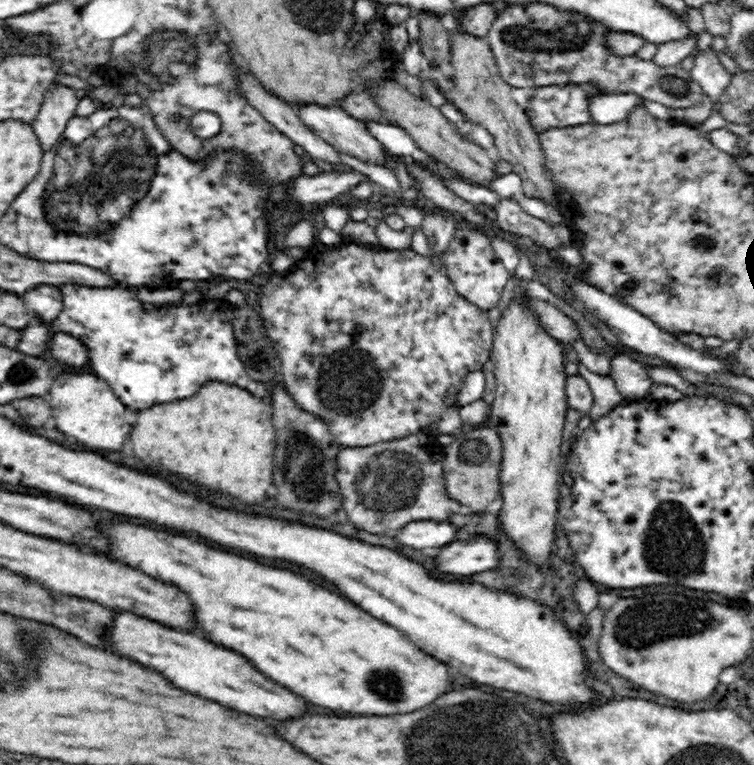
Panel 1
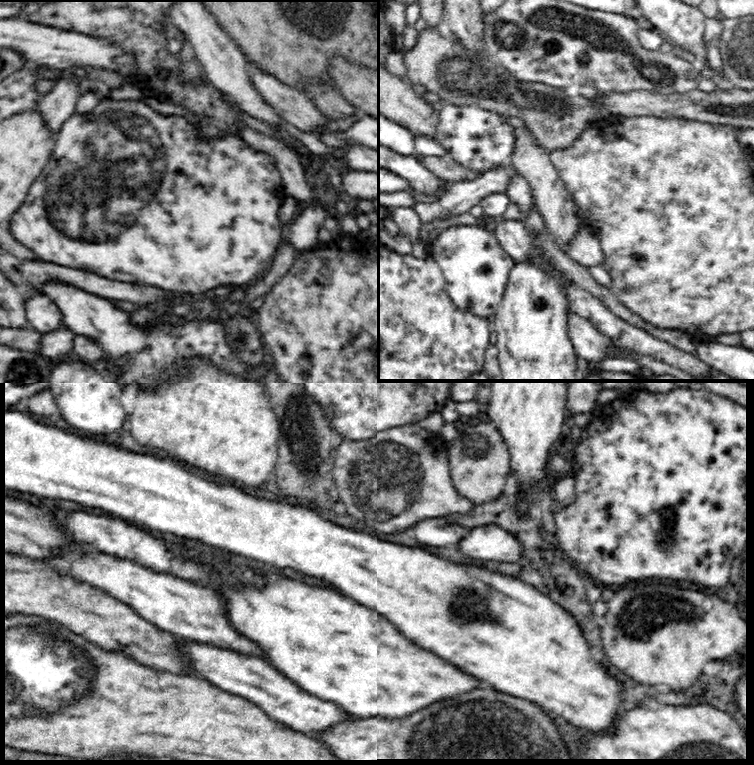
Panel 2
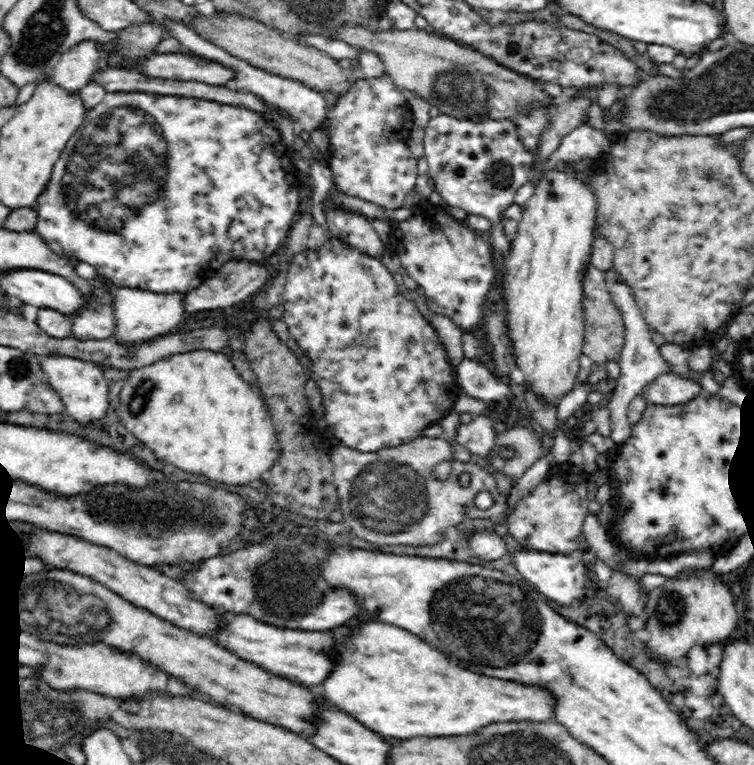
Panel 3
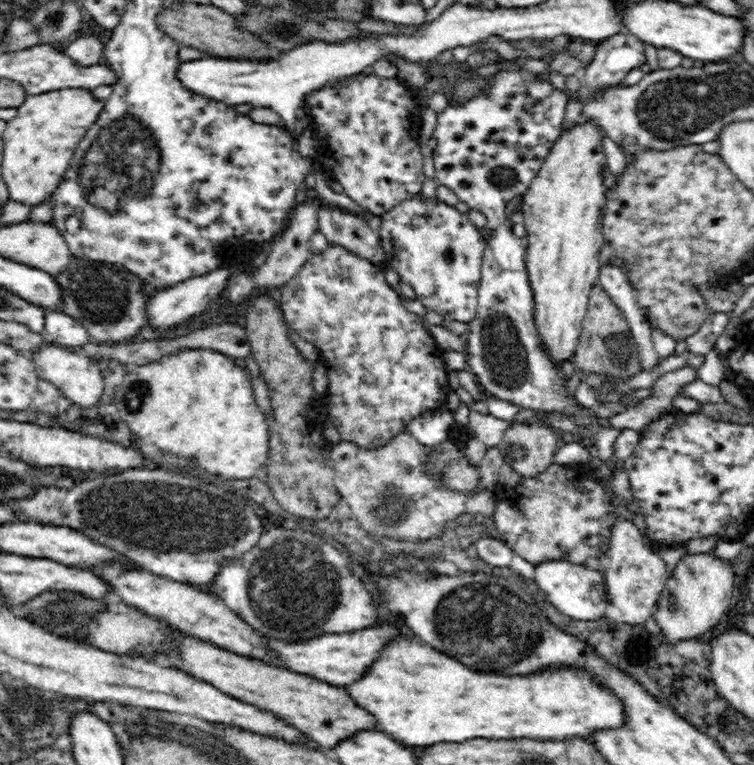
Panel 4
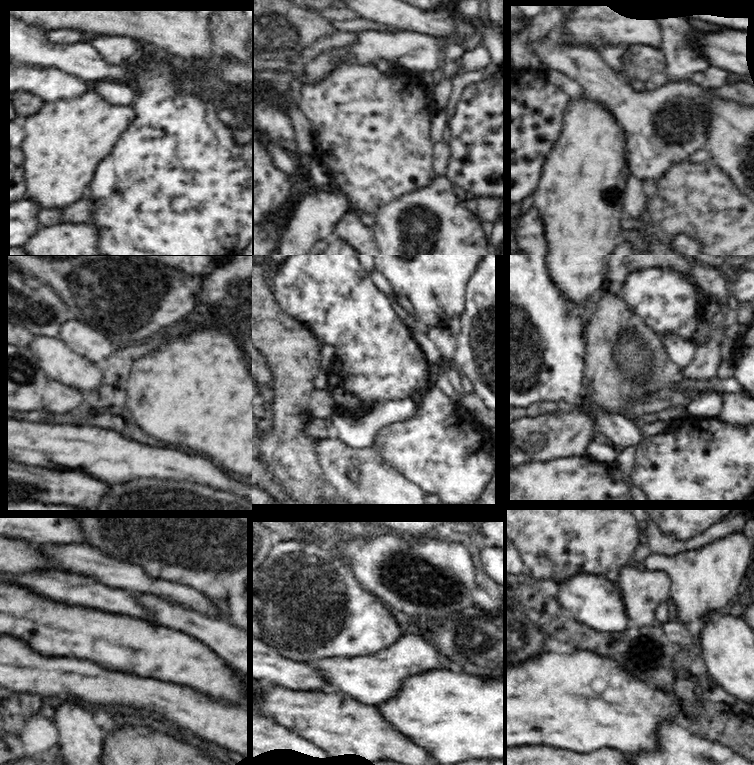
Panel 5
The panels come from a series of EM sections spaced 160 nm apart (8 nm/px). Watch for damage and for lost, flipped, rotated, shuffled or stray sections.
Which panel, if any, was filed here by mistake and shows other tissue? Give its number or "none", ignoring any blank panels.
none

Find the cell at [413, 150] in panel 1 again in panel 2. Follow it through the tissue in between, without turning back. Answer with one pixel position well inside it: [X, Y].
[367, 131]

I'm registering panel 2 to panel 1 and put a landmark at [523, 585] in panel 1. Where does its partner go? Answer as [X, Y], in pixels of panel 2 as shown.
[515, 579]

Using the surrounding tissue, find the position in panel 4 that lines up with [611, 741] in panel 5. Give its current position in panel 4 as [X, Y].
[607, 741]

